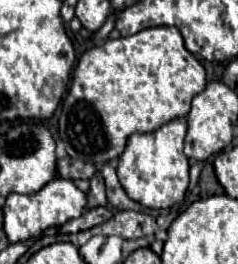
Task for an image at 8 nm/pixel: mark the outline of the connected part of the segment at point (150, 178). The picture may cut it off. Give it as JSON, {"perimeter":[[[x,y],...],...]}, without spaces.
{"perimeter":[[[172,119],[152,133],[128,137],[128,145],[118,161],[118,179],[130,199],[152,209],[166,209],[182,201],[188,189],[188,157],[184,155],[186,119]]]}

